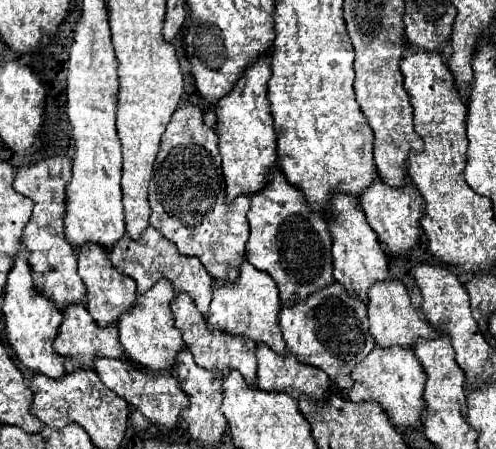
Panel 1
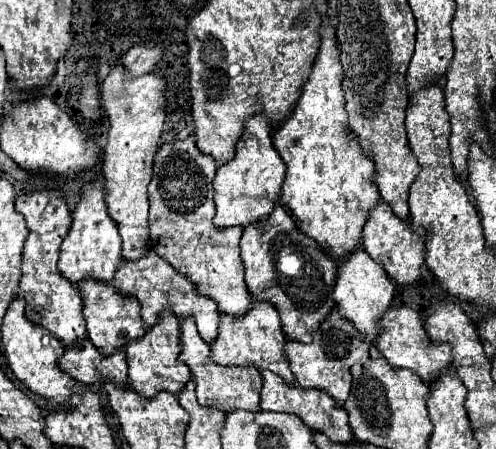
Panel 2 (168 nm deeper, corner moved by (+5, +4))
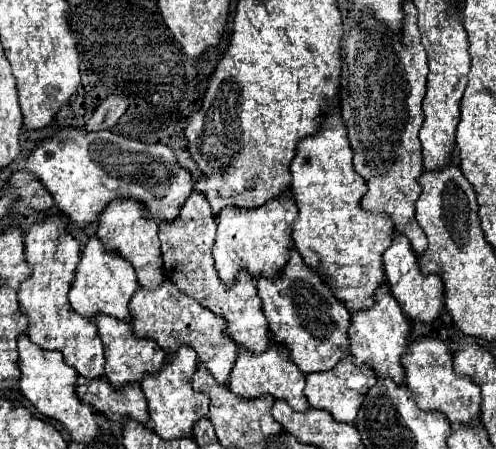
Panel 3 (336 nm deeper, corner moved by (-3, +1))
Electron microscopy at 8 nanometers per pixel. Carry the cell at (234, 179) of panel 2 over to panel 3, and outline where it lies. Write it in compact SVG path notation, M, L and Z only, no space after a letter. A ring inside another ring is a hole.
M292 189L284 191L284 195L270 199L268 203L256 209L224 207L224 211L220 211L218 215L218 233L212 249L220 279L230 285L240 269L248 269L254 277L276 277L280 273L280 267L286 265L284 261L288 261L290 233L296 215L298 209L294 203Z

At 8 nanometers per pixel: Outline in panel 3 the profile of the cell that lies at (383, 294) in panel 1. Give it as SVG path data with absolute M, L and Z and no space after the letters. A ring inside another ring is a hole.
M416 337L406 345L406 353L402 355L402 367L406 371L406 387L414 393L414 399L418 403L420 409L436 409L440 413L444 413L448 417L448 421L452 425L462 425L462 423L474 423L480 417L480 389L478 385L464 375L456 375L452 369L452 355L446 347L444 341L436 339L436 337Z

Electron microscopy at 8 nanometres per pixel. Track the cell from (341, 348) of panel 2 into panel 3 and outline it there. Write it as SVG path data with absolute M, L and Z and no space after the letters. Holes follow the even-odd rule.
M346 355L344 359L338 361L336 367L328 369L328 371L318 371L318 373L310 373L306 375L306 397L308 403L312 407L318 409L326 409L332 413L332 417L336 421L342 423L354 423L356 421L356 413L364 401L366 391L376 383L376 373L370 365L356 365L352 361L352 355Z

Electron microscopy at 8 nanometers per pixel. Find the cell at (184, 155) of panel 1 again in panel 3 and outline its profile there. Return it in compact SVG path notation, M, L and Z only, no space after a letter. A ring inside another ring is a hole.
M194 189L188 201L180 207L178 217L172 221L160 221L158 227L166 277L172 279L188 297L196 299L212 313L222 315L228 321L230 339L234 339L238 345L244 345L246 349L252 349L254 353L262 353L268 347L270 331L268 321L262 313L262 301L256 295L256 281L248 271L240 271L232 285L224 285L224 281L220 281L220 275L212 265L212 245L218 217L212 213L212 207L208 205L204 193Z

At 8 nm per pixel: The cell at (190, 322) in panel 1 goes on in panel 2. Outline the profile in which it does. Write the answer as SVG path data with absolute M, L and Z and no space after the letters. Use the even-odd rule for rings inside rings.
M186 318L180 322L182 328L182 354L180 362L184 362L196 380L196 396L200 406L210 408L216 406L224 414L230 414L232 410L248 410L248 412L260 412L260 390L262 390L262 374L254 366L238 366L238 368L226 368L212 362L210 346L200 338L196 324L192 318Z

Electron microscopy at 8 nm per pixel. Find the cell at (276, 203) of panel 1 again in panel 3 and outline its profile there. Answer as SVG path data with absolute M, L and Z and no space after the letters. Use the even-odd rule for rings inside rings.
M294 247L276 279L258 277L258 297L262 299L262 311L268 319L272 337L290 349L292 361L304 375L332 369L344 355L348 355L350 313L326 281L304 263Z

